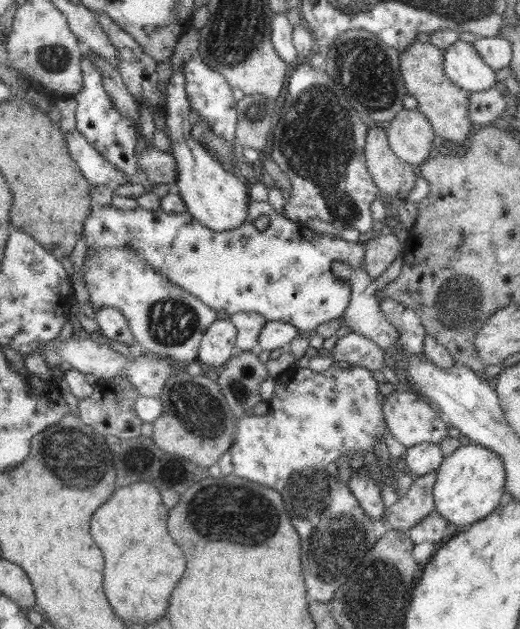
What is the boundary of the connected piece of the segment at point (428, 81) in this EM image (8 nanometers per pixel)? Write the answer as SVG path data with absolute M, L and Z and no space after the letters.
M415 40L401 52L400 75L408 94L417 99L417 108L432 125L435 136L459 147L468 143L476 129L468 117L469 92L454 85L443 70L444 50L430 42Z

